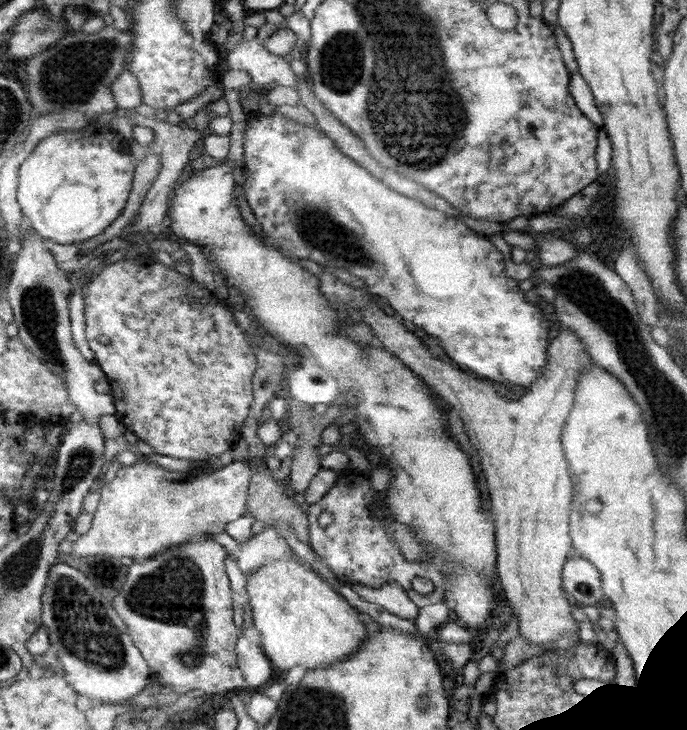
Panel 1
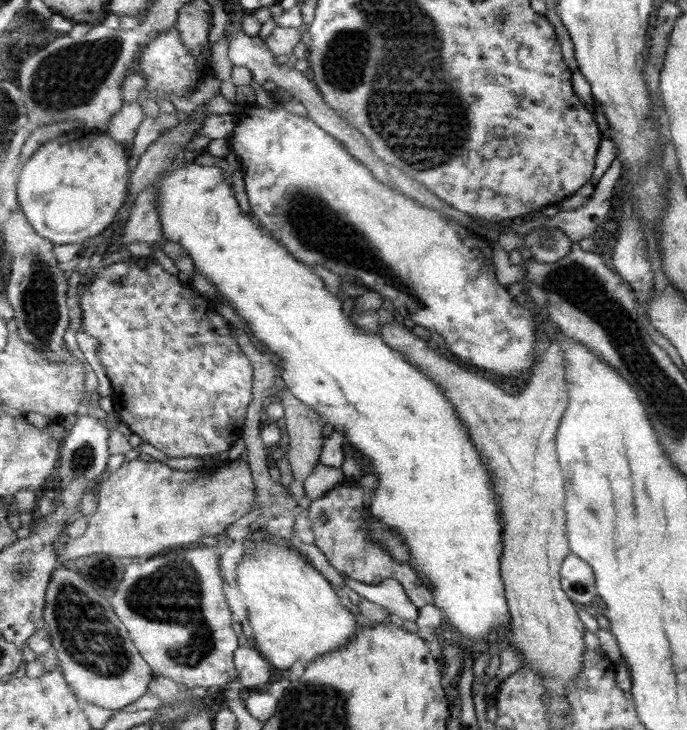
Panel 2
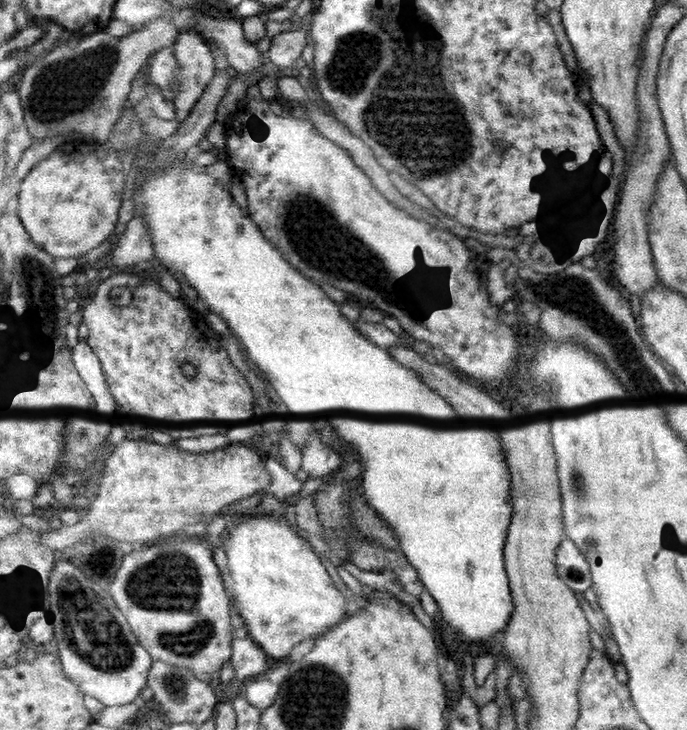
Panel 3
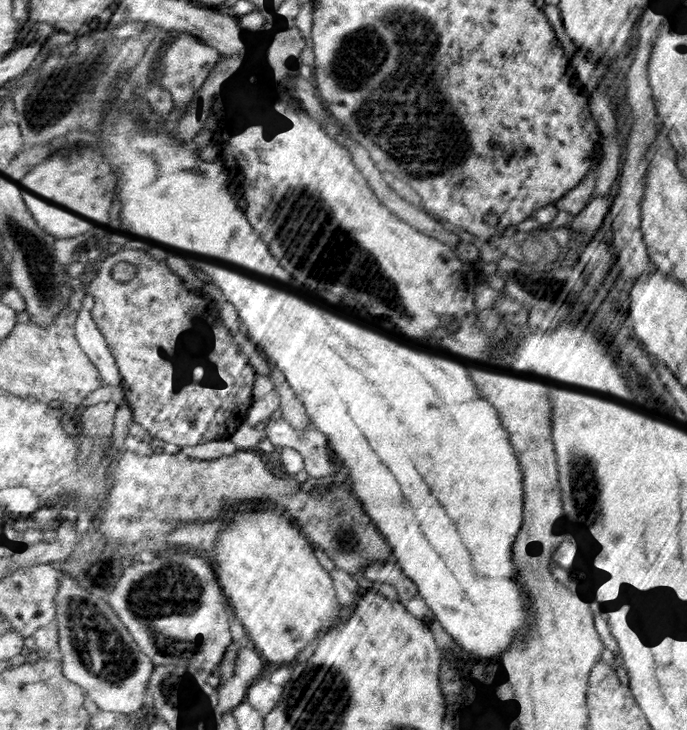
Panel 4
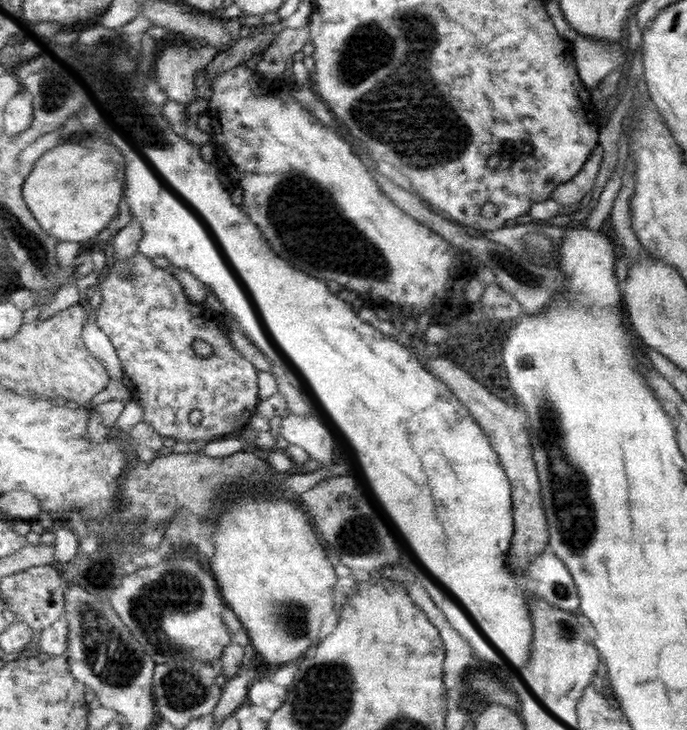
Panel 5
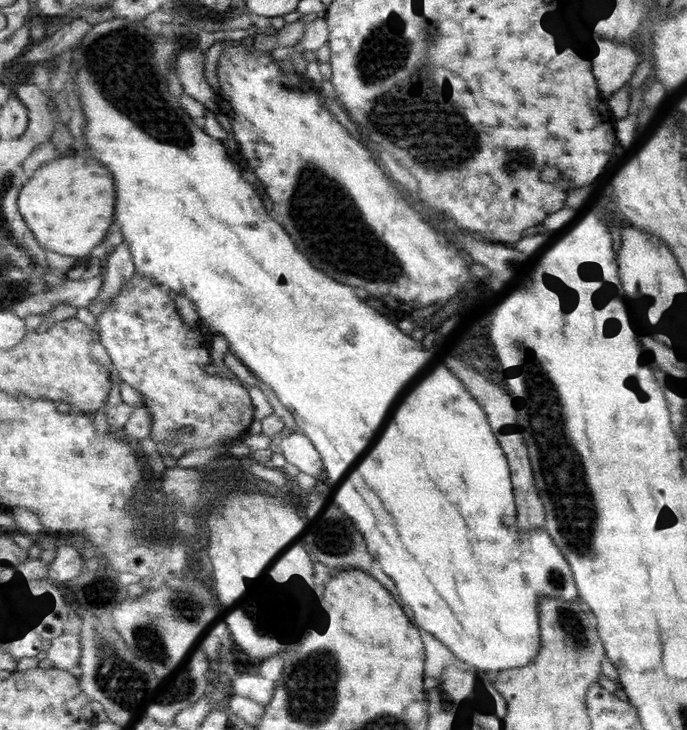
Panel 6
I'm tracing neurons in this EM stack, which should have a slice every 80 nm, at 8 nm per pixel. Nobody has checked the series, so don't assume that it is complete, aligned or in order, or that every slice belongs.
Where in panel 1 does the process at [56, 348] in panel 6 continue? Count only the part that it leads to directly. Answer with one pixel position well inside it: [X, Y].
[19, 380]

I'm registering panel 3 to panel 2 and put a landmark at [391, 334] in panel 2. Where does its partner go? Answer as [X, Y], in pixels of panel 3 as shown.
[392, 352]

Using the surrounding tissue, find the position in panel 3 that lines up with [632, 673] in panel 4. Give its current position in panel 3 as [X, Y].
[629, 674]

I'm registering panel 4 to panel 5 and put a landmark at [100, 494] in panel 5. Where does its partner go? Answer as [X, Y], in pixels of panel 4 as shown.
[97, 493]

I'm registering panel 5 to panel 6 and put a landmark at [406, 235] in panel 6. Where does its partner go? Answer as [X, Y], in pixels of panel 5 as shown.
[387, 226]

